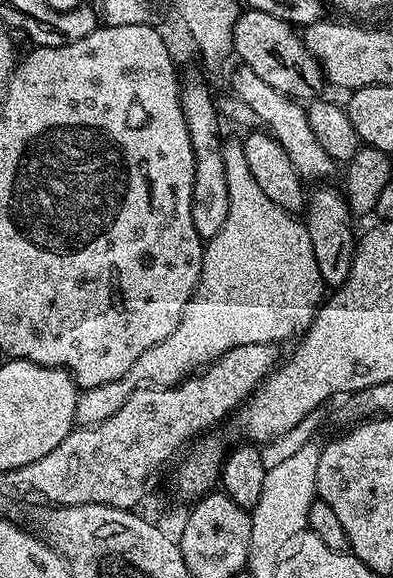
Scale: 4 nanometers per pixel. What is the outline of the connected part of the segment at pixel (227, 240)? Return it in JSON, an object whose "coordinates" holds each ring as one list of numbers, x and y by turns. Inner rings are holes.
{"coordinates":[[226,141,221,147,221,155,223,172,227,172,227,220,223,220,216,236,204,243,201,279,197,282,193,298,187,300,187,308,183,308,183,316,179,324,175,324,175,332,171,332,167,340,159,340,155,348,147,348,147,352,143,352,143,356,135,360,127,376,123,376,117,382,99,384,95,388,78,393,76,421,81,426,94,426,107,420,107,416,115,416,115,412,119,412,126,398,146,384,173,386,176,382,182,382,190,374,208,366,231,348,260,342,285,344,288,338,296,339,304,335,317,311,321,309,327,287,319,276,319,264,315,264,311,236,304,221,279,208,279,204,274,204,263,193,263,188,255,184,240,141]]}

